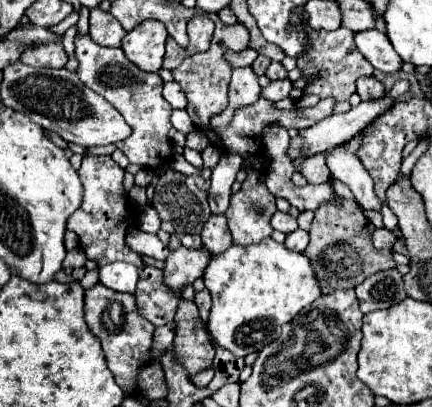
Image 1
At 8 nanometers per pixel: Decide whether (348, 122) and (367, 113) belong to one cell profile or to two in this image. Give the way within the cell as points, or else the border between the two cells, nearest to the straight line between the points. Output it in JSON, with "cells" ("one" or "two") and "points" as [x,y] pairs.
{"cells":"one","points":[[356,114]]}

